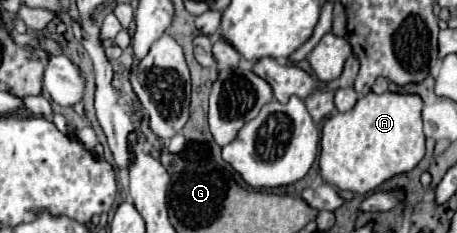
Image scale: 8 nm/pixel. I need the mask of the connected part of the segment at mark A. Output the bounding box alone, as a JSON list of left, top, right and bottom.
[320,93,424,193]

